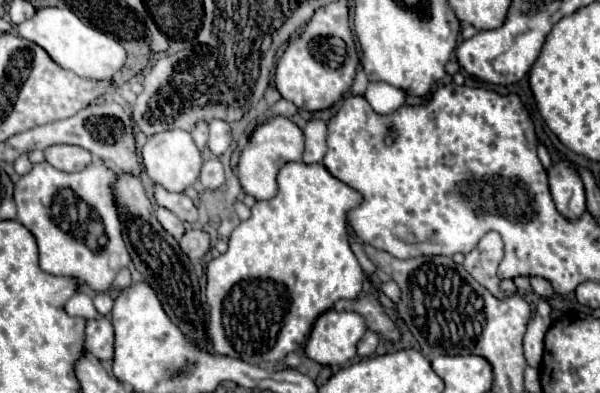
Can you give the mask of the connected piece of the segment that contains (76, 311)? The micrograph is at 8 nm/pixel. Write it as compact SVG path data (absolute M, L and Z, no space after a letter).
M76 292L64 306L66 314L70 316L82 316L82 318L100 318L100 314L96 312L94 304L92 304L92 296L84 294L84 292Z

